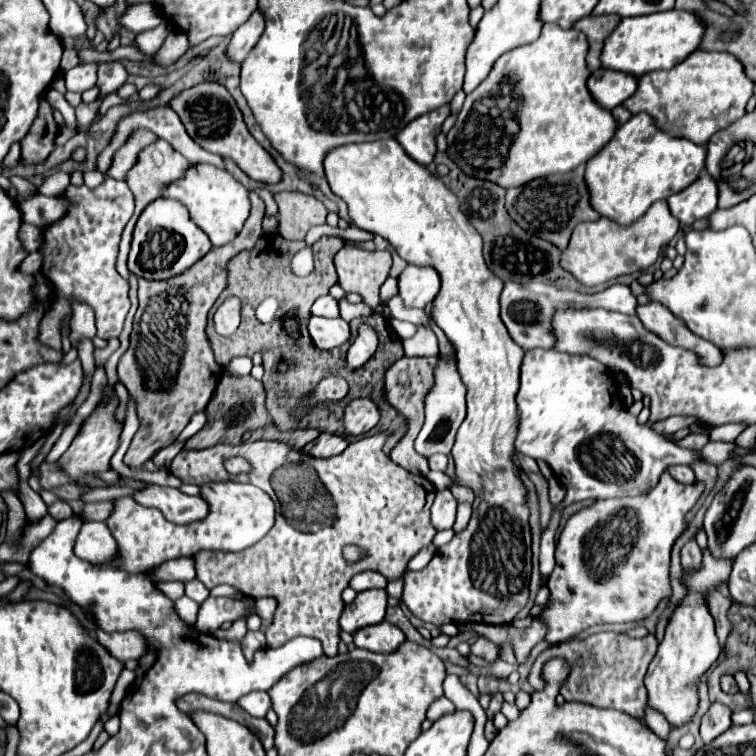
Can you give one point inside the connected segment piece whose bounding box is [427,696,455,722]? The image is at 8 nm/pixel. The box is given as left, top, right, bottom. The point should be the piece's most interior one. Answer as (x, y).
(442, 705)

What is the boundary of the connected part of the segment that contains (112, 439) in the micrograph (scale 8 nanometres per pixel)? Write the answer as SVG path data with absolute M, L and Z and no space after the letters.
M109 396L105 398L93 412L91 416L83 422L79 434L73 438L71 446L65 450L65 454L61 454L59 458L59 468L63 470L63 474L67 474L73 482L79 482L83 476L87 474L97 474L101 470L109 470L111 464L111 456L115 454L115 450L119 448L119 436L123 430L123 424L117 420L115 412L119 408L119 398L117 396Z

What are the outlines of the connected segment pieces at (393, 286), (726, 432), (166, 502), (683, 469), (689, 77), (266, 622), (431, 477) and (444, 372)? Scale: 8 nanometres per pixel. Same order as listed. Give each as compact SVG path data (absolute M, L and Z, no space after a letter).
M389 276L383 284L381 284L381 302L385 302L387 298L395 296L397 294L397 278Z
M725 424L725 426L717 426L709 432L709 440L711 442L731 442L735 440L735 436L739 436L739 432L743 430L743 424Z
M145 486L133 496L139 504L147 508L157 508L169 522L189 524L207 516L207 504L199 496L187 496L177 488L165 486Z
M673 466L673 468L667 468L667 470L681 484L693 484L695 482L695 474L693 474L693 470L689 466Z
M693 52L689 54L683 62L679 62L671 70L659 70L659 72L649 72L637 78L637 92L623 102L623 106L631 112L647 112L657 128L661 132L669 132L675 138L685 138L691 140L699 146L707 146L709 138L717 134L719 130L725 130L729 124L737 122L745 114L745 104L753 96L753 82L745 76L741 62L731 56L729 52Z
M264 597L255 600L255 606L257 614L261 618L261 631L265 631L273 620L273 612L275 612L275 606L277 602L271 597Z
M430 471L426 478L437 491L450 488L453 485L453 478L443 472Z
M439 356L439 366L435 368L435 386L425 398L425 424L415 440L415 450L425 458L437 452L449 452L463 418L465 418L465 386L459 378L455 362L443 360Z

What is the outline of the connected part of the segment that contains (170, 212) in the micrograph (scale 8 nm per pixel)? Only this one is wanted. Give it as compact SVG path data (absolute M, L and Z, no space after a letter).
M157 198L141 212L135 224L127 268L131 274L145 280L169 280L189 270L211 248L213 244L209 242L207 234L191 222L181 202L173 198Z

